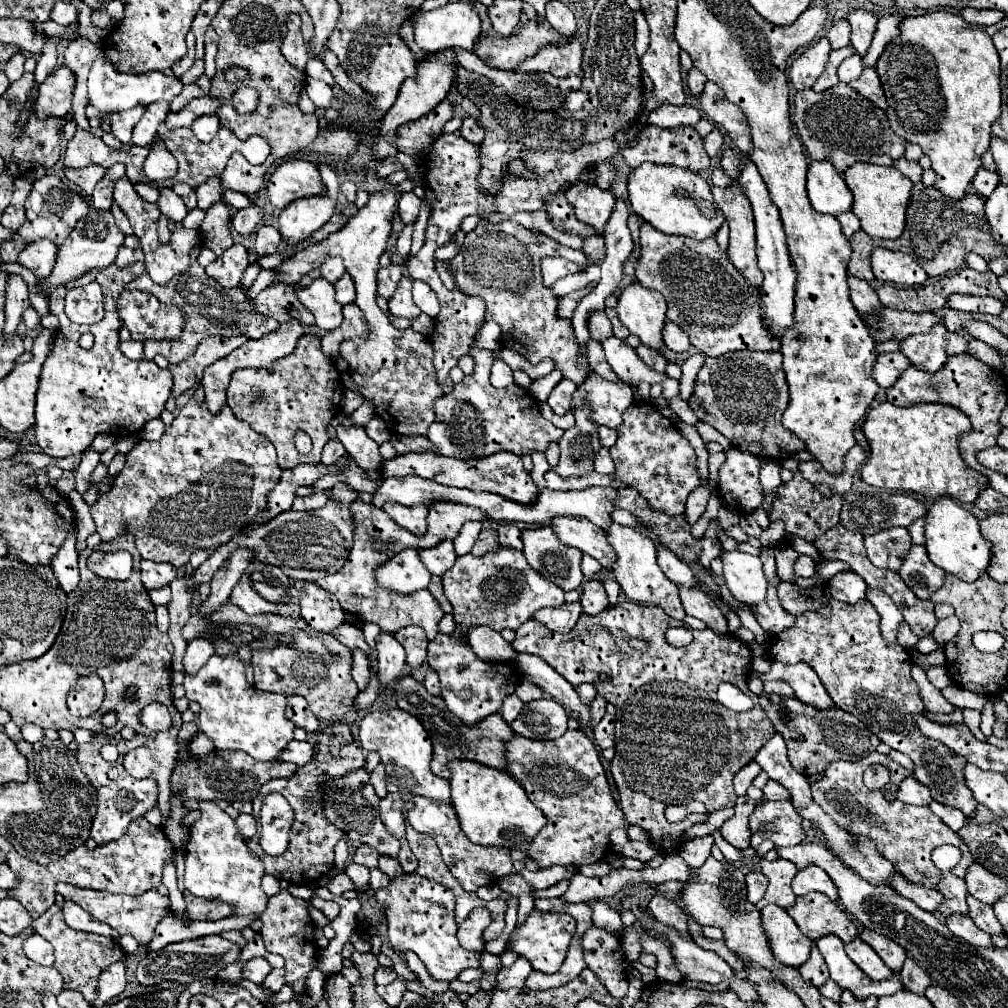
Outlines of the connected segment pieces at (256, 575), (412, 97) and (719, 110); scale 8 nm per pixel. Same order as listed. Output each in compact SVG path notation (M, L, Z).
M251 562L247 566L241 580L237 582L237 586L231 592L231 602L251 616L255 616L255 614L277 614L277 616L301 618L299 616L299 612L301 612L299 594L297 594L297 588L293 586L293 582L279 568L269 566L269 564L261 564L261 562Z
M445 48L441 52L429 54L429 58L423 58L421 62L417 62L417 74L415 78L407 78L399 90L399 96L395 100L395 104L389 108L389 112L383 116L383 126L381 126L381 136L377 140L375 146L375 156L377 158L387 158L387 156L395 156L397 148L393 146L393 138L395 138L395 130L409 122L409 120L417 120L421 116L425 116L427 112L431 112L447 94L449 88L453 84L453 76L455 76L455 68L459 66L457 62L457 52L455 48Z
M713 82L705 84L705 90L699 96L699 100L701 100L703 112L731 136L731 140L737 144L737 148L743 154L751 154L753 152L751 128L747 126L747 118L745 118L745 114L741 114L741 108L737 104L731 104L725 98L723 90L719 86L715 86Z

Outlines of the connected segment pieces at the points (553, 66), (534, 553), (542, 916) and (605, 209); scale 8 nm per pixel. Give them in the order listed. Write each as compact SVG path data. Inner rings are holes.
M569 42L565 46L545 46L535 56L525 58L517 64L515 72L549 72L557 78L567 78L571 74L583 78L583 46L579 42Z
M551 526L523 530L523 554L531 568L541 572L547 580L561 586L565 592L579 588L583 582L581 550L563 546L553 534Z
M533 910L529 914L529 918L525 920L525 924L517 930L517 934L511 940L513 942L513 952L519 954L519 956L525 956L535 970L551 974L551 972L557 972L561 968L573 934L575 934L575 922L569 914Z
M577 182L565 194L571 206L575 208L575 216L581 222L591 224L599 232L605 228L609 214L613 212L613 206L615 206L613 192L601 190L599 186L589 182Z

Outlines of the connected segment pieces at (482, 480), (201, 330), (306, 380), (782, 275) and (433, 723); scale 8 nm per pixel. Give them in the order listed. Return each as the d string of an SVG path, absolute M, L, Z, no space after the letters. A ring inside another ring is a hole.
M407 452L391 460L385 460L379 470L383 478L403 478L403 476L415 474L443 486L505 494L505 498L513 498L515 502L529 502L529 498L533 498L533 494L537 494L539 490L531 480L531 474L523 468L521 458L517 458L517 454L511 454L511 452L497 452L489 458L479 458L477 462L461 462L457 458L447 458L433 452Z
M197 250L193 252L191 270L181 274L181 278L175 278L173 282L169 282L165 286L153 284L149 274L139 276L137 280L125 286L126 290L141 288L141 290L145 290L149 294L155 294L155 298L159 302L163 302L167 306L177 306L185 314L185 324L181 328L179 338L175 338L175 340L145 340L145 358L147 360L153 360L157 354L161 354L171 364L177 364L177 362L183 362L185 358L189 358L197 350L197 344L201 342L201 338L207 338L207 336L227 338L227 336L239 336L239 334L245 334L249 338L261 338L261 336L265 336L265 334L279 328L279 322L275 318L263 316L263 314L259 314L255 310L255 302L247 296L249 288L245 288L245 286L221 288L217 284L217 280L209 278L205 274L205 270L195 262L197 260L195 254L197 254Z
M309 334L297 342L295 352L275 360L271 370L235 370L231 376L231 384L227 388L227 404L231 406L233 414L245 420L255 432L271 440L271 444L277 450L277 464L283 470L299 466L303 462L317 464L321 460L321 450L329 442L325 426L339 412L341 398L343 384L339 380L339 372L333 360L321 352L321 338ZM297 430L305 430L311 436L311 456L301 456L295 450L293 436Z
M753 160L745 162L745 166L743 166L735 184L749 198L749 202L753 206L755 226L757 226L757 266L765 274L763 286L761 286L761 294L763 294L761 308L765 310L765 320L769 322L769 326L773 326L773 330L777 330L777 338L781 338L785 328L789 328L793 324L791 322L793 320L793 310L795 310L793 308L793 298L795 298L795 286L797 286L797 270L791 262L785 228L783 228L781 216L779 216L779 210L771 202L767 186L765 186L765 182L763 182L763 178L761 178Z
M405 676L403 680L395 682L391 686L391 690L395 690L397 694L397 704L401 710L413 714L429 732L429 736L433 738L433 762L431 762L431 770L441 776L441 778L449 778L451 772L447 768L447 764L455 758L463 758L463 760L475 760L481 764L487 764L491 768L499 768L505 770L507 768L507 742L515 736L513 730L509 728L509 724L503 722L503 718L499 714L493 714L493 718L481 722L481 726L465 726L463 722L457 722L457 718L453 718L453 714L449 714L445 702L439 696L431 696L423 684L415 682L411 676Z

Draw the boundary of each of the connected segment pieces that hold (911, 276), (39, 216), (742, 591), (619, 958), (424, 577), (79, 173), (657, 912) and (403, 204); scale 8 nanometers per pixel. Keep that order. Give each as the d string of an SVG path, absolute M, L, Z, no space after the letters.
M887 248L873 250L871 268L877 280L899 284L905 288L923 286L927 280L927 272L909 254L893 252Z
M45 174L43 178L39 178L33 184L33 190L27 198L25 208L27 208L27 220L19 228L17 234L31 242L39 240L39 238L47 238L47 240L55 242L57 246L61 242L65 242L65 238L69 236L69 232L73 230L77 220L89 212L89 204L79 194L69 190L69 186L65 182L61 182L59 176L51 176L51 174Z
M739 550L723 552L723 578L731 594L745 604L759 604L767 594L767 578L759 556L751 556Z
M591 926L583 934L581 944L585 950L587 968L591 968L597 974L597 978L605 984L609 994L613 994L615 998L625 998L629 984L619 938Z
M403 550L395 554L381 570L377 570L377 580L387 590L397 590L399 594L411 594L413 590L425 588L431 580L431 572L423 564L417 550Z
M87 166L87 168L79 168L79 170L65 170L65 176L89 196L89 194L93 194L95 184L105 176L105 168Z
M655 894L653 900L649 902L649 908L651 908L653 916L657 918L657 922L661 922L661 924L677 930L679 934L691 938L689 924L687 924L687 922L689 922L689 916L687 916L675 902L667 900L667 898L661 896L661 894Z
M405 192L405 194L401 194L397 212L399 212L399 218L403 220L403 224L413 224L413 222L415 222L415 218L419 216L421 204L423 204L423 200L421 200L415 192Z

